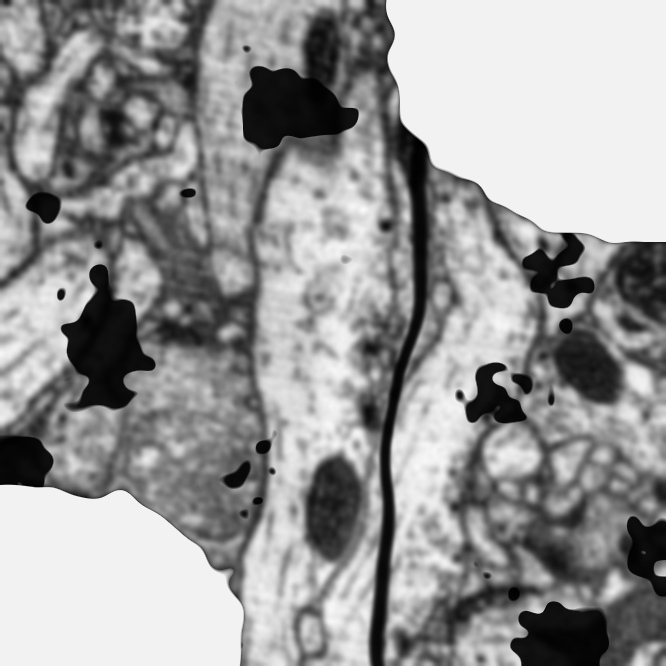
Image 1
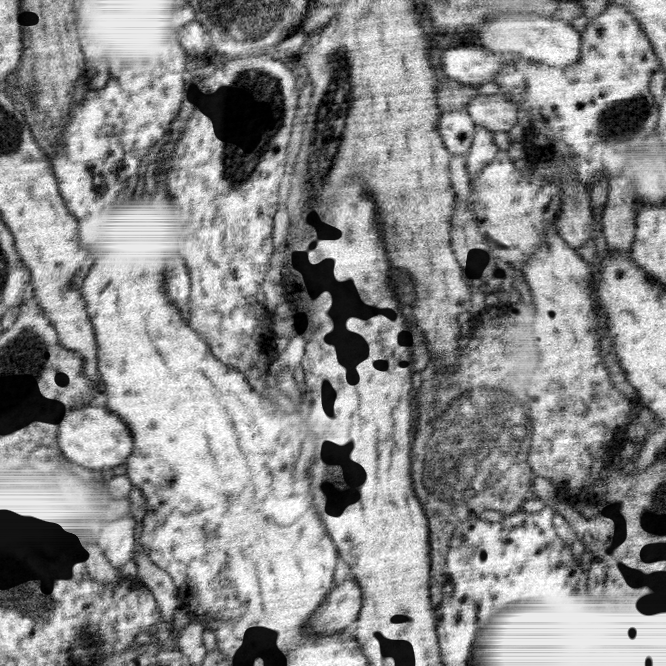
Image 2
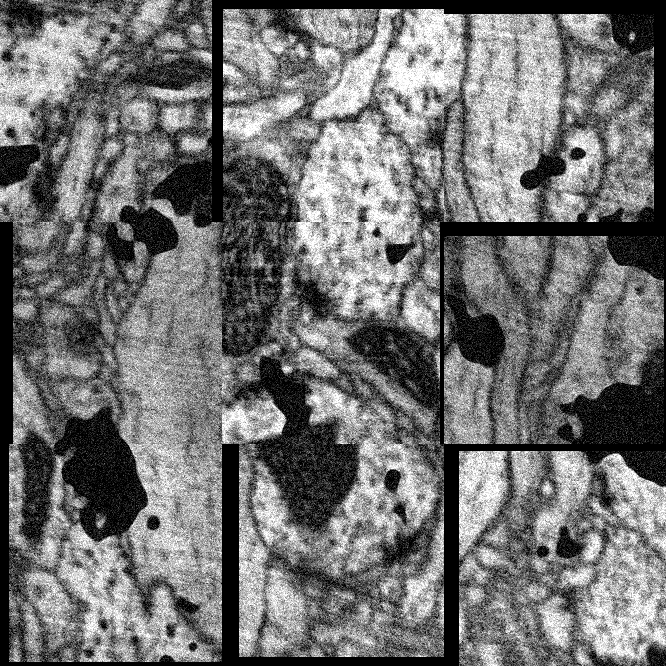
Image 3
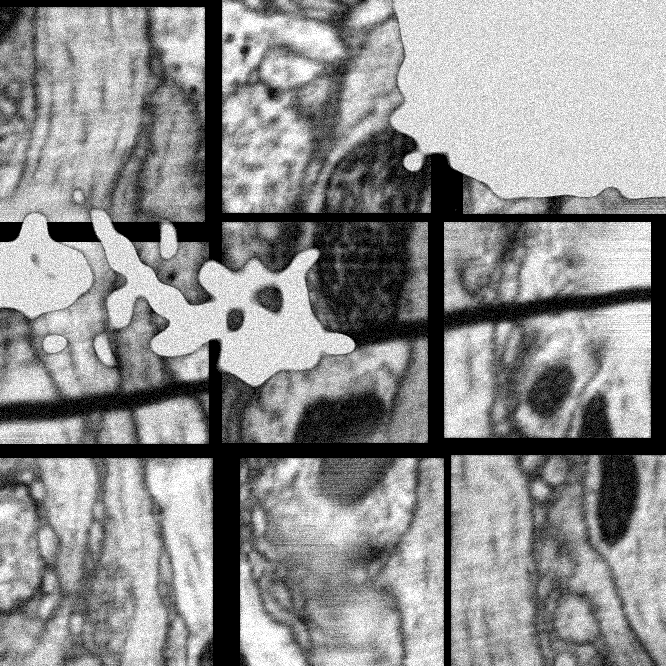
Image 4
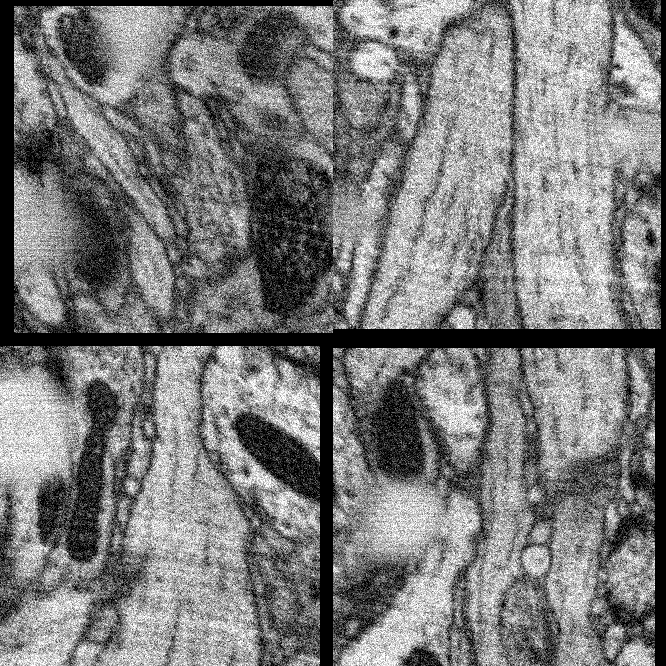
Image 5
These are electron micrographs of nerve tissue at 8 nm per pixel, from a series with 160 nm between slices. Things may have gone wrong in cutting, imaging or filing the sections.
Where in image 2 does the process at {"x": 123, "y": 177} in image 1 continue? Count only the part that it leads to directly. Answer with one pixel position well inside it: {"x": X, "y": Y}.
{"x": 455, "y": 127}

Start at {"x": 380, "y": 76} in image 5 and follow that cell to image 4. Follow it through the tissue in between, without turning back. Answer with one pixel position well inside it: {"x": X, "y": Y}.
{"x": 279, "y": 70}

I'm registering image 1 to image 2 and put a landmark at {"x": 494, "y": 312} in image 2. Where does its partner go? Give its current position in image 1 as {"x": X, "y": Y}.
{"x": 175, "y": 340}

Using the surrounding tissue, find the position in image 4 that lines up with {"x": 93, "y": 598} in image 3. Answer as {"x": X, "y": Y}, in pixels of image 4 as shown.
{"x": 563, "y": 590}

